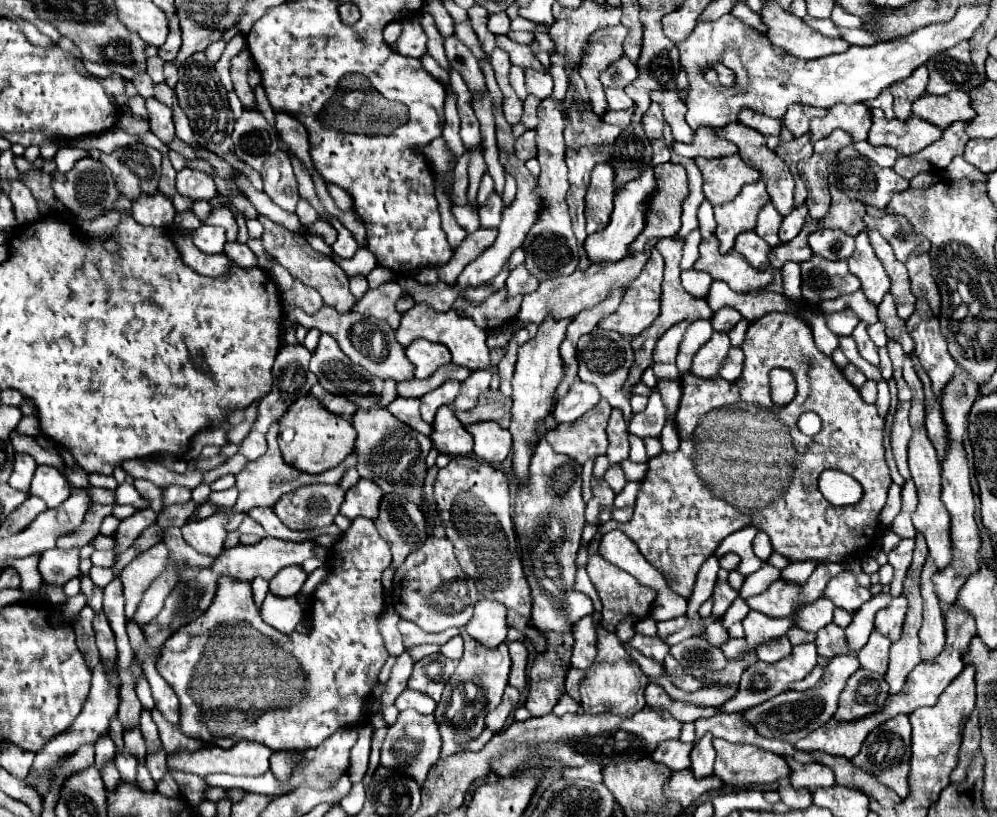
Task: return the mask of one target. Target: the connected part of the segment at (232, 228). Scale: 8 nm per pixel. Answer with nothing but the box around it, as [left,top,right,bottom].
[204,207,238,241]

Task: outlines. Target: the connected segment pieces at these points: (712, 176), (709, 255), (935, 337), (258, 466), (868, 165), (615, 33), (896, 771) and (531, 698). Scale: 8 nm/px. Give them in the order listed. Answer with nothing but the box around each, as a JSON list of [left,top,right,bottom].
[[696,155,760,205],[694,201,772,293],[906,299,958,399],[230,423,356,515],[828,145,908,209],[580,25,628,115],[852,715,912,799],[526,633,574,717]]

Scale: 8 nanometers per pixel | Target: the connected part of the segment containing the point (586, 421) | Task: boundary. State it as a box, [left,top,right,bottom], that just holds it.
[544,401,612,463]

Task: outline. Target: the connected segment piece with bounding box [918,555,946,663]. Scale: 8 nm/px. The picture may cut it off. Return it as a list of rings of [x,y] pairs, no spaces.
[[[928,555],[924,571],[922,571],[922,599],[924,599],[924,621],[920,627],[920,655],[924,663],[932,663],[944,649],[946,631],[944,631],[944,615],[940,601],[932,587],[932,575],[936,573],[934,559]]]

